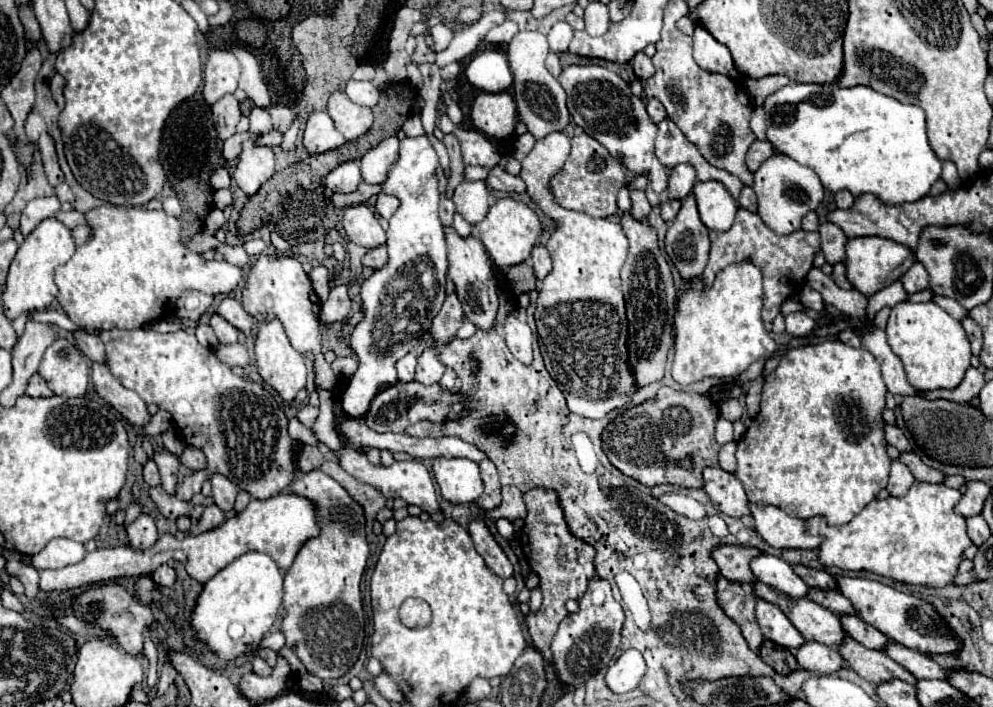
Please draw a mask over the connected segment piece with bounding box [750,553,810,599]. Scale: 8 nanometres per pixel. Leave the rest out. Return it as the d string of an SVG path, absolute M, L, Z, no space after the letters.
M760 553L758 557L754 557L750 561L750 569L752 573L756 575L758 581L798 599L798 597L804 597L806 591L810 589L790 567L790 563L774 557L774 555L768 555L768 553Z

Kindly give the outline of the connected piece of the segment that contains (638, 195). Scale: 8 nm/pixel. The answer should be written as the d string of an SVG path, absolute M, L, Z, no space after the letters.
M632 189L632 191L630 191L630 199L632 199L632 209L630 209L630 213L632 213L636 219L646 219L652 207L650 207L644 191Z

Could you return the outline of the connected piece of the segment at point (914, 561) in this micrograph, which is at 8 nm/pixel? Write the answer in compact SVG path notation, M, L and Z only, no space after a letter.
M916 481L910 487L908 495L874 499L846 525L832 527L824 521L824 517L812 517L806 521L806 527L812 535L824 537L822 547L818 549L820 551L818 557L824 567L840 567L846 571L870 571L870 573L890 577L894 581L910 583L910 585L946 587L954 583L962 555L972 545L968 531L966 531L966 517L954 513L954 505L960 499L962 499L962 493L958 489L946 487L944 483Z

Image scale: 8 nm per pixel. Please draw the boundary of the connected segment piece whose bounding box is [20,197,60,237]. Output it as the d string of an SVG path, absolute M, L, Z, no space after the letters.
M42 197L30 201L20 217L20 233L26 237L42 219L56 215L58 209L60 209L60 201L56 197Z

